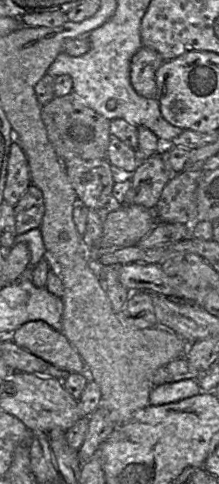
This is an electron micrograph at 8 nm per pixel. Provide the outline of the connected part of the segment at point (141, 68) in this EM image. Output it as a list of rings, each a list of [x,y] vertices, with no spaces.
[[[144,46],[133,55],[130,62],[130,83],[138,95],[158,99],[155,74],[164,62],[159,53]]]

